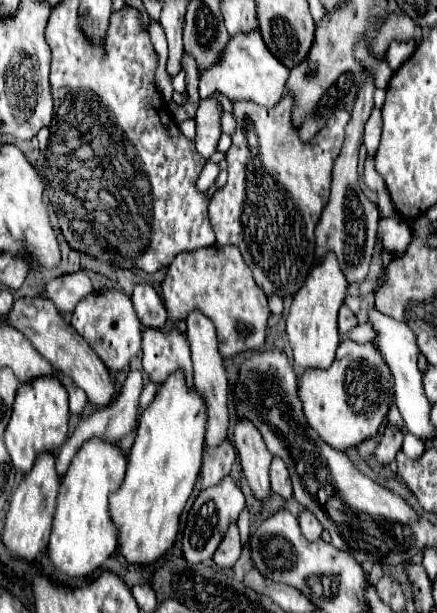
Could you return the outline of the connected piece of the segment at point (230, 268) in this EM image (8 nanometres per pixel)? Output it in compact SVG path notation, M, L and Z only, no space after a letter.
M207 247L207 249L195 249L195 251L183 251L179 253L173 263L169 265L167 277L161 283L163 287L163 301L169 311L171 319L185 319L193 309L199 309L203 315L207 315L217 329L219 337L219 351L223 357L235 357L245 351L259 351L265 347L267 341L267 321L271 317L271 311L267 307L267 295L261 287L257 287L251 269L243 263L243 257L237 247Z

